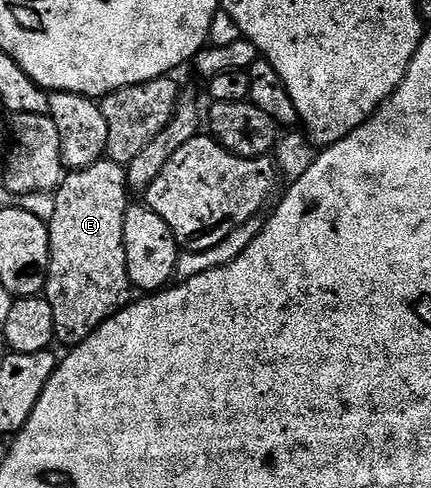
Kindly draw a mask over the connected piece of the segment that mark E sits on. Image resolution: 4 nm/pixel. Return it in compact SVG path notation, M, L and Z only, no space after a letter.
M101 160L90 164L90 168L65 173L54 195L54 218L47 222L50 260L43 297L47 298L54 312L56 342L64 345L64 348L71 348L82 344L82 340L89 338L94 330L124 309L134 298L134 287L126 268L126 244L122 240L122 227L126 225L126 212L130 205L128 172L117 162Z

